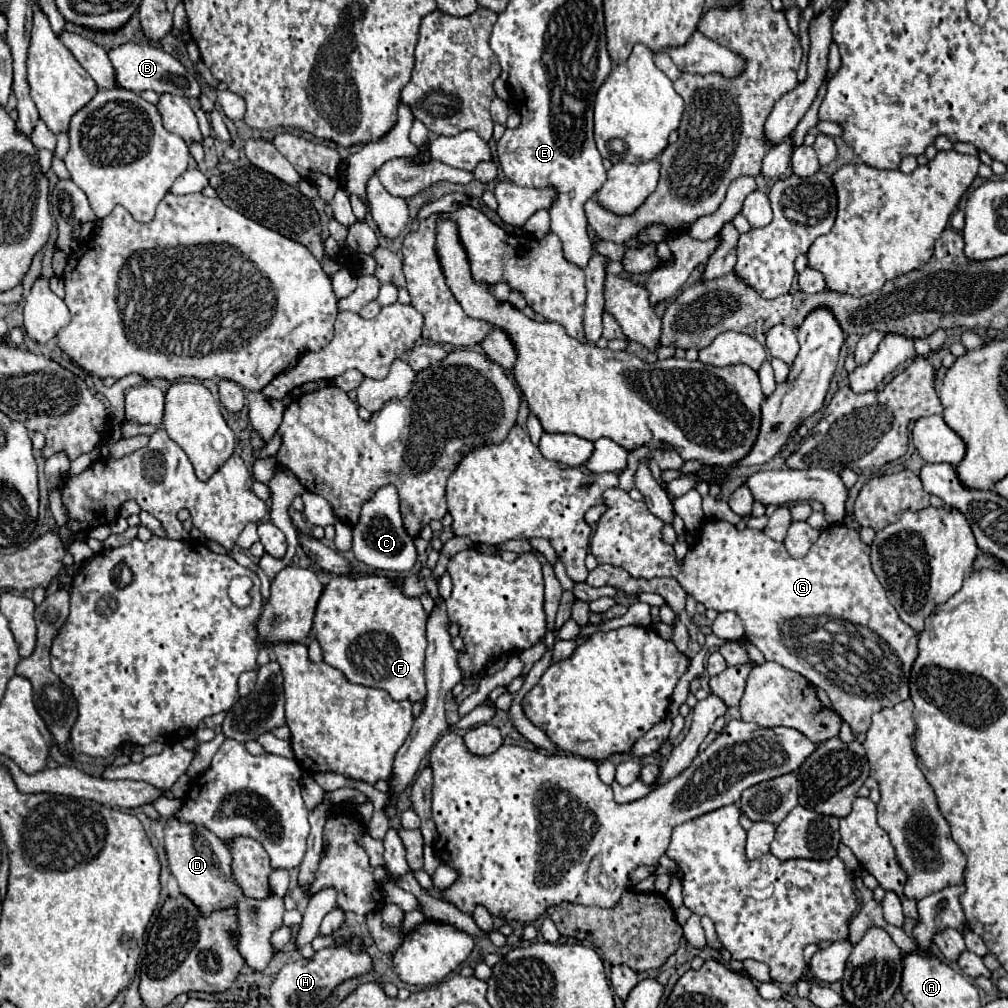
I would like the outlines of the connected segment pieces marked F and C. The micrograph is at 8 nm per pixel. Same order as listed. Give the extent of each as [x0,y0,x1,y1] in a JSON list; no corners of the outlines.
[[314,573,426,701],[352,485,416,573]]

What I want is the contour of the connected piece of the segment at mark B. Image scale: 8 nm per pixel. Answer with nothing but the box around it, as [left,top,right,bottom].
[108,43,200,97]

